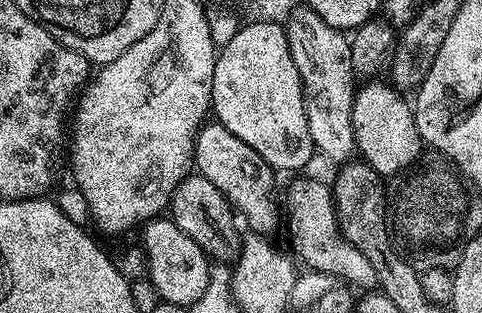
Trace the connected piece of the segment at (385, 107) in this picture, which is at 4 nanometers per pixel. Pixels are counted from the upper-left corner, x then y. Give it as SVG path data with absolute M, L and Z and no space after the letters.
M379 80L368 81L363 86L365 87L354 91L355 102L352 104L355 145L358 153L363 153L363 162L370 165L384 179L391 180L420 161L419 149L424 149L425 143L419 137L412 103L403 99L406 97L392 85L382 86Z

